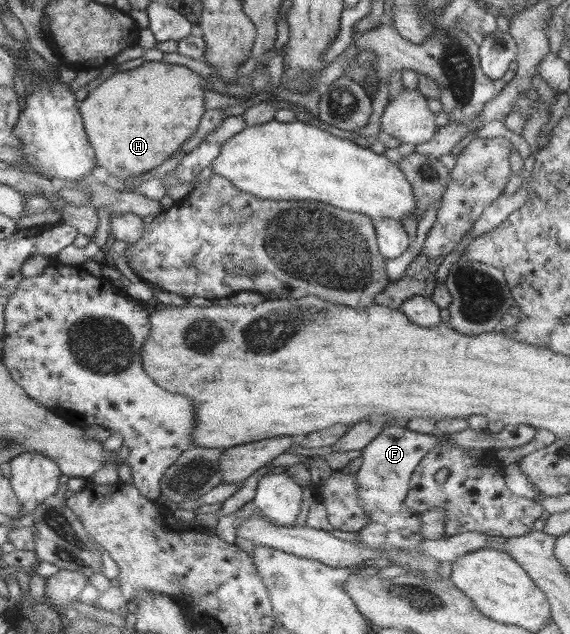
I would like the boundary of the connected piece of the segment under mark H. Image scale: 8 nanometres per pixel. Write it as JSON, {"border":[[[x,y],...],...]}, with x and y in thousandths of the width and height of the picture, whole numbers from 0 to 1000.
{"border":[[[256,96],[230,110],[204,114],[184,125],[163,147],[139,162],[137,170],[149,208],[163,230],[168,260],[184,263],[202,279],[223,282],[282,260],[302,246],[321,224],[328,224],[347,203],[353,183],[363,175],[356,161],[360,128],[328,104],[284,96]]]}

